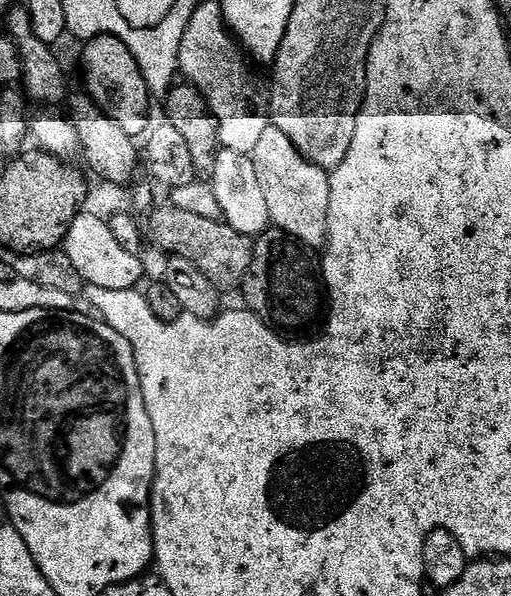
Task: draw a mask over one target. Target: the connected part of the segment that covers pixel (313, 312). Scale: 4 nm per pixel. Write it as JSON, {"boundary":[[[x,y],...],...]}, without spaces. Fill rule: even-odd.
{"boundary":[[[270,227],[253,240],[253,261],[239,285],[239,292],[245,295],[244,307],[282,338],[312,337],[322,323],[323,276],[319,271],[318,261],[313,261],[313,256],[314,253],[310,249],[298,242],[294,236],[288,236],[282,228]]]}

